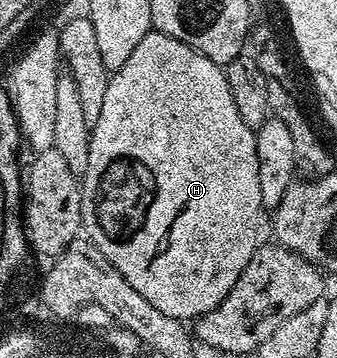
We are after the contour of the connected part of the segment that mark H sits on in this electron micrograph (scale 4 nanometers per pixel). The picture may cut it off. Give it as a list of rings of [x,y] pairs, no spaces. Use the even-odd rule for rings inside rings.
[[[152,30],[133,49],[129,61],[121,65],[119,71],[108,78],[105,89],[105,101],[101,105],[101,117],[90,128],[89,165],[81,178],[81,213],[83,214],[82,230],[86,238],[91,240],[101,253],[161,313],[174,319],[194,321],[199,316],[209,313],[233,289],[233,285],[241,277],[241,269],[249,265],[257,246],[255,238],[259,235],[259,211],[264,210],[261,201],[261,185],[259,184],[259,166],[257,165],[257,149],[255,148],[255,131],[245,121],[241,121],[241,113],[237,113],[237,104],[233,101],[233,93],[229,93],[227,72],[222,66],[209,57],[197,53],[189,45],[177,41],[168,35]]]

